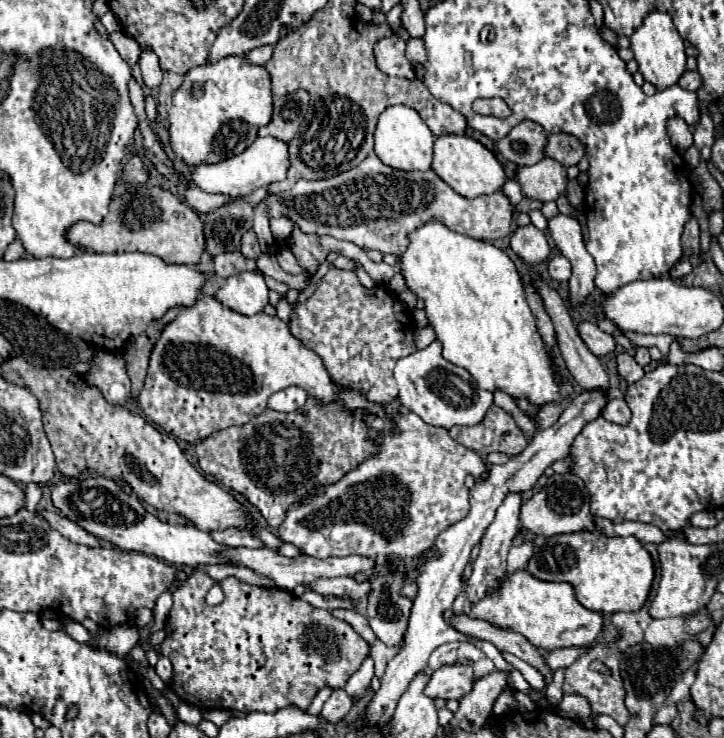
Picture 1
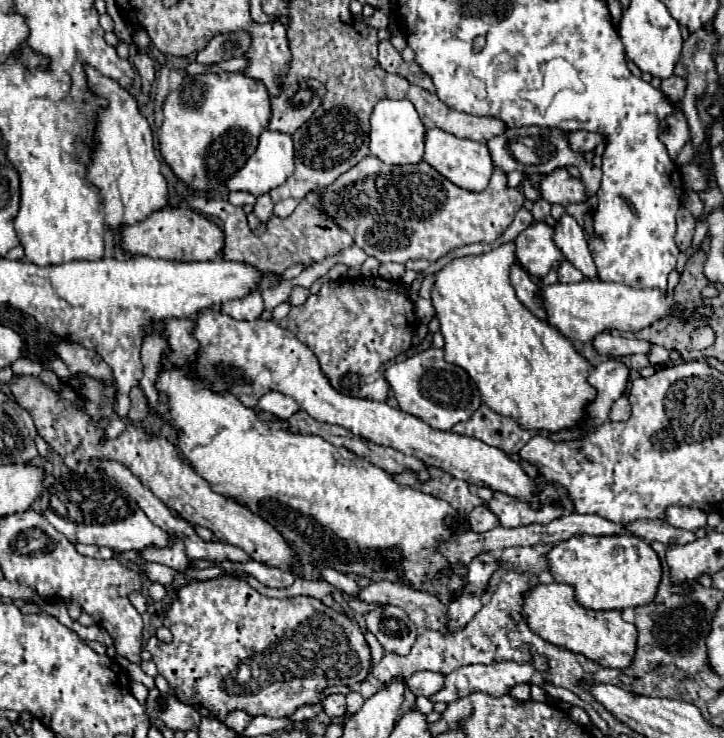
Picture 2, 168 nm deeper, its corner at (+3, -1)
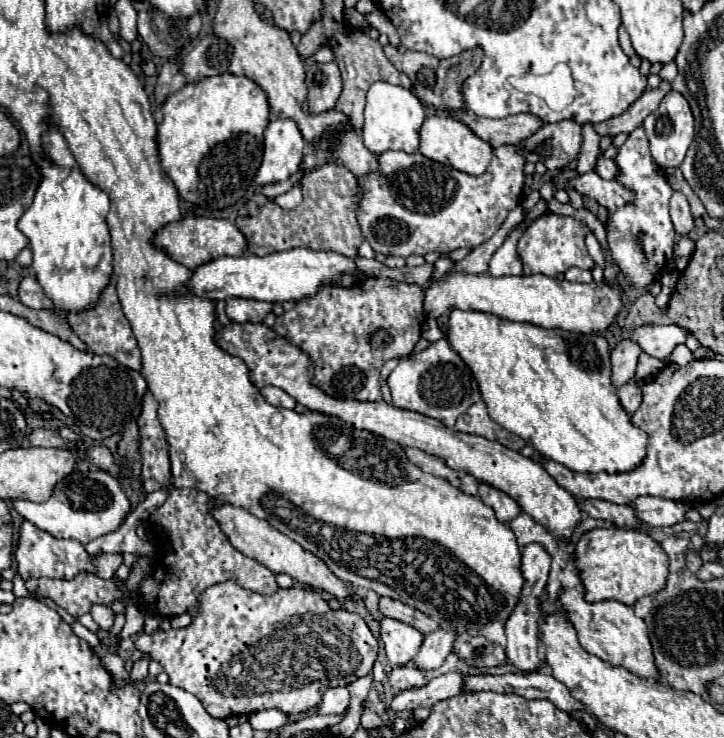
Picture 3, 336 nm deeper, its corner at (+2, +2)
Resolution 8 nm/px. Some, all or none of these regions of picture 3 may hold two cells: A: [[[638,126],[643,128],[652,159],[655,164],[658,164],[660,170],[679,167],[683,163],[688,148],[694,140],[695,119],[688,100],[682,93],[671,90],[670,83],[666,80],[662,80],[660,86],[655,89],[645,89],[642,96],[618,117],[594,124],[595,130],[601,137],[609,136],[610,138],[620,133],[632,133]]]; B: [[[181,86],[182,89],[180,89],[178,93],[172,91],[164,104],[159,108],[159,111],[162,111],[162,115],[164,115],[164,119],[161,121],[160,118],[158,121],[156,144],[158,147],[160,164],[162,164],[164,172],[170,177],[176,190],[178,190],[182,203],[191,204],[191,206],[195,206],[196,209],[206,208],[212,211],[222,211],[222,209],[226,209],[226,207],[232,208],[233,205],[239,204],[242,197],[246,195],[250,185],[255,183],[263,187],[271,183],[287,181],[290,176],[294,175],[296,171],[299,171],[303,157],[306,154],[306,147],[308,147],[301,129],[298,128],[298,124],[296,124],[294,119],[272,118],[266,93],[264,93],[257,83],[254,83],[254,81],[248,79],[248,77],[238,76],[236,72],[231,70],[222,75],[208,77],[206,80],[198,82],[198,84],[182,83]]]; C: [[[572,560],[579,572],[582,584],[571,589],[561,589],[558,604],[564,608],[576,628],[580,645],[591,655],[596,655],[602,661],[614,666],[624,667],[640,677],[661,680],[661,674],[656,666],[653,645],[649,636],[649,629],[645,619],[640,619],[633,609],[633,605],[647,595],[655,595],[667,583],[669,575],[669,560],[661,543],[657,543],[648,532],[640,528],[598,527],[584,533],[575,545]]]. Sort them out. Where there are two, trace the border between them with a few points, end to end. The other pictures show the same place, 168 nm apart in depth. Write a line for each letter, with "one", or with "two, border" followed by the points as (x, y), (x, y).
A: two, border (671, 90), (656, 108), (641, 125)
B: two, border (272, 118), (263, 132), (262, 157), (253, 179), (254, 182)
C: two, border (583, 583), (584, 597), (589, 602), (611, 598), (631, 606)

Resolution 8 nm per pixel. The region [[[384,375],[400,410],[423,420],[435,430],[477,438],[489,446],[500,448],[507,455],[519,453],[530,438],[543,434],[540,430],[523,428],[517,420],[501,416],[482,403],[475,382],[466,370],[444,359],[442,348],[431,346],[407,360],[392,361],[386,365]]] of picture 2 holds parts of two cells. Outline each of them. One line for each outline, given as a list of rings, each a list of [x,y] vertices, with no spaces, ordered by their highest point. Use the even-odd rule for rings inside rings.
[[[431,346],[401,362],[386,365],[385,379],[399,403],[400,410],[429,424],[430,428],[451,431],[459,422],[469,420],[480,408],[479,389],[466,370],[444,359],[444,350]]]
[[[484,403],[469,420],[455,424],[451,431],[477,438],[489,446],[500,448],[507,455],[519,453],[530,438],[543,434],[540,430],[523,428],[517,420],[497,414]]]

